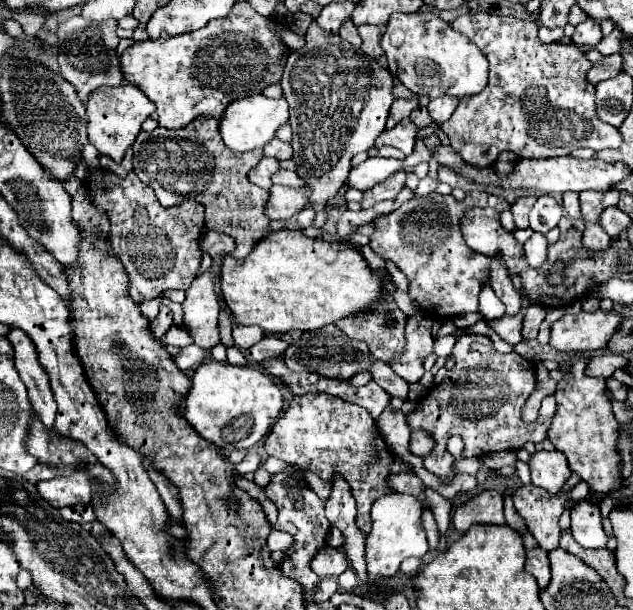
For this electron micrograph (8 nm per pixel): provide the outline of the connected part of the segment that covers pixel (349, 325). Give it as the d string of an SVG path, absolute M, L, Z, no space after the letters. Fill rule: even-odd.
M384 295L370 315L364 315L362 319L342 319L336 323L336 327L350 335L350 339L366 341L370 353L386 365L390 365L390 357L404 351L404 325L406 315L396 307L392 295Z

